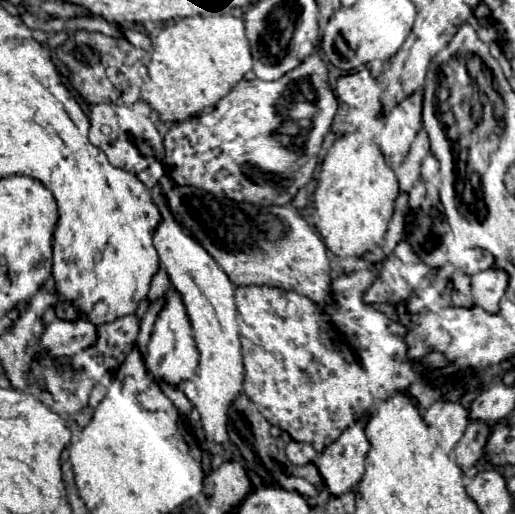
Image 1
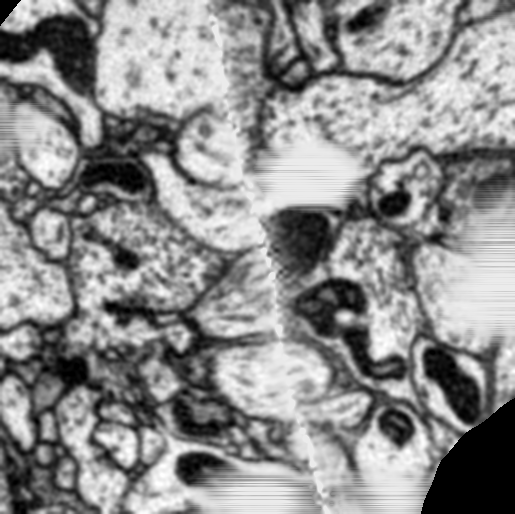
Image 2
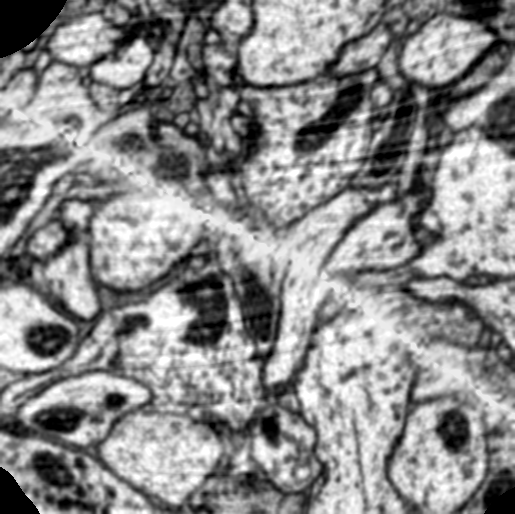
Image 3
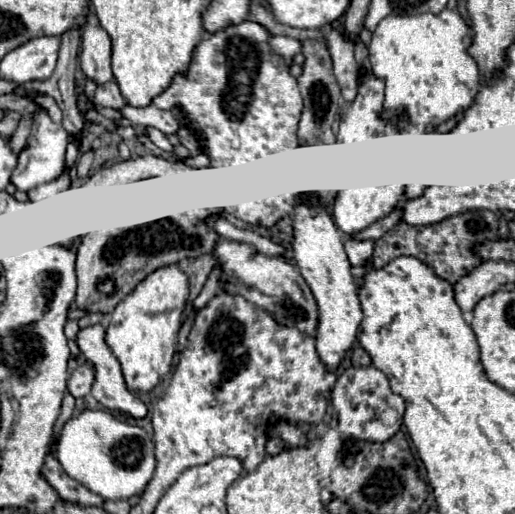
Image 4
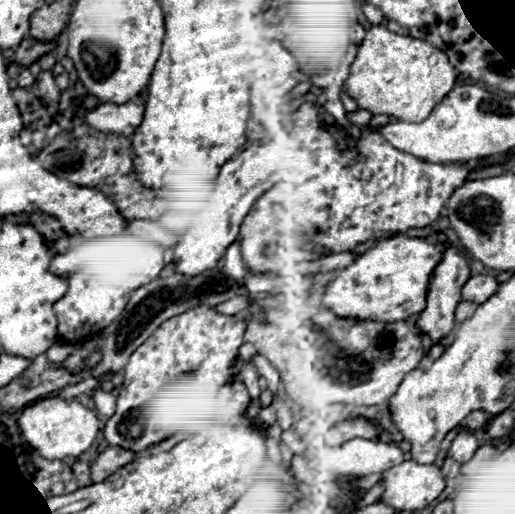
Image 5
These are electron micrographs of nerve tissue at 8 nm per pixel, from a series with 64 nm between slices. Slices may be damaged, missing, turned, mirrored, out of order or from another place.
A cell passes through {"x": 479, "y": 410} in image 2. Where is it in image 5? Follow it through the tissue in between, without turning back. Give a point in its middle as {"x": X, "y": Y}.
{"x": 485, "y": 126}

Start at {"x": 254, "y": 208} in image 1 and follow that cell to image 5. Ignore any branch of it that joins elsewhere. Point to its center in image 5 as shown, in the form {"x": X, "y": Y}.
{"x": 266, "y": 225}

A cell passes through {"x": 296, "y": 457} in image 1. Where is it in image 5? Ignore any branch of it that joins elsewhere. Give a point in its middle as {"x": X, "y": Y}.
{"x": 106, "y": 404}

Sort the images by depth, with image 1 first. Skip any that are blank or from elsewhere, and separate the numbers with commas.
1, 2, 3, 4, 5

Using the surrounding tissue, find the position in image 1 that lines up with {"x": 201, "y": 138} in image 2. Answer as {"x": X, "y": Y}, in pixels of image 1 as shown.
{"x": 165, "y": 368}

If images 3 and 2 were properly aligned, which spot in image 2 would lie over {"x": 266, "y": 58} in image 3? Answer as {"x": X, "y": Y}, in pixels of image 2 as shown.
{"x": 51, "y": 306}

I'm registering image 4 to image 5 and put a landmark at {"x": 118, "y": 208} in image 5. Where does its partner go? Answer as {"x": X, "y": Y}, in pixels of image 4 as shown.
{"x": 406, "y": 229}

